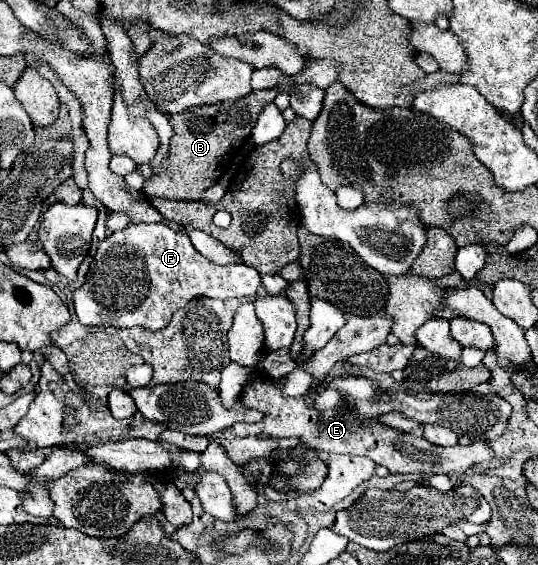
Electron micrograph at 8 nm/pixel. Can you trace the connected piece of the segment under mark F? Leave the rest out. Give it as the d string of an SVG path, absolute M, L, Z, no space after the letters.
M136 224L126 226L120 232L114 232L106 240L100 242L96 256L90 264L90 270L86 274L86 282L82 288L74 290L72 300L76 306L76 316L84 326L114 326L114 328L132 328L142 326L146 330L160 330L164 328L172 314L180 308L184 308L192 298L256 298L262 290L260 274L246 266L216 266L208 258L204 258L190 242L188 234L174 232L166 224Z

